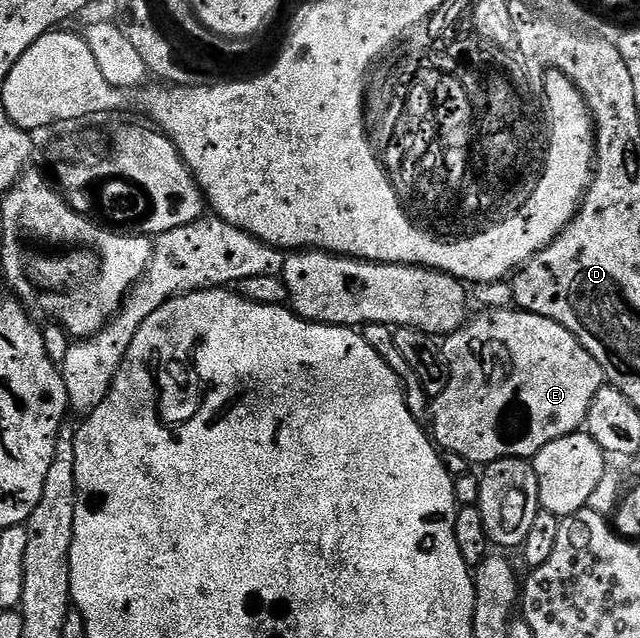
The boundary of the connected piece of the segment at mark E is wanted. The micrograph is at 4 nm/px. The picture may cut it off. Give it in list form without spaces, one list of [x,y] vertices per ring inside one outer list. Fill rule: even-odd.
[[[518,307],[484,308],[442,342],[444,358],[451,365],[449,387],[434,398],[429,409],[429,429],[440,450],[457,451],[469,463],[486,467],[506,457],[534,458],[553,439],[576,432],[586,422],[587,412],[605,378],[597,359],[581,347],[568,329],[553,319],[524,313]]]

